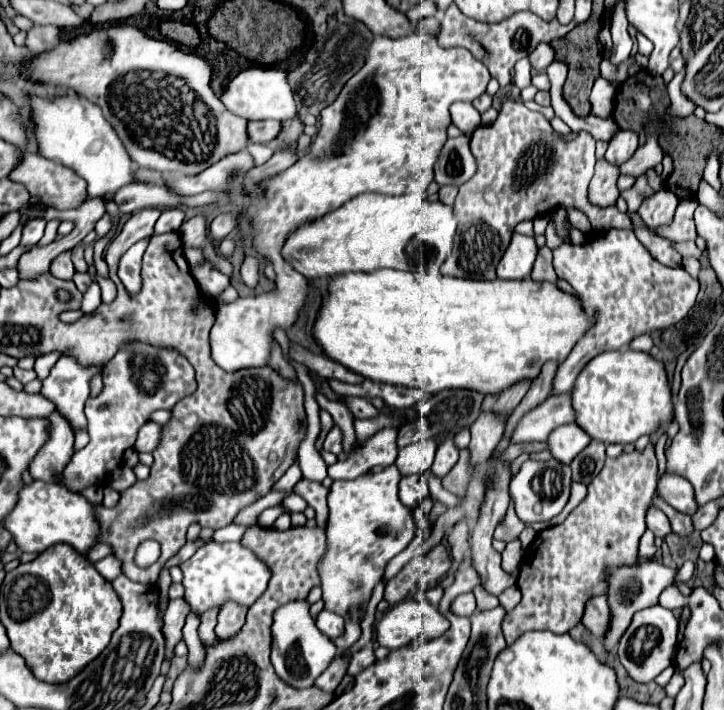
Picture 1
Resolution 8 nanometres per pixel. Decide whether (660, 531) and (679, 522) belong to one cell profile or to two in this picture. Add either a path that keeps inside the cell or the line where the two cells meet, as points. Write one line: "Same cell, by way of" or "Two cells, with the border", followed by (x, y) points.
Two cells, with the border (652, 502), (655, 507), (661, 509), (669, 518), (672, 534)

